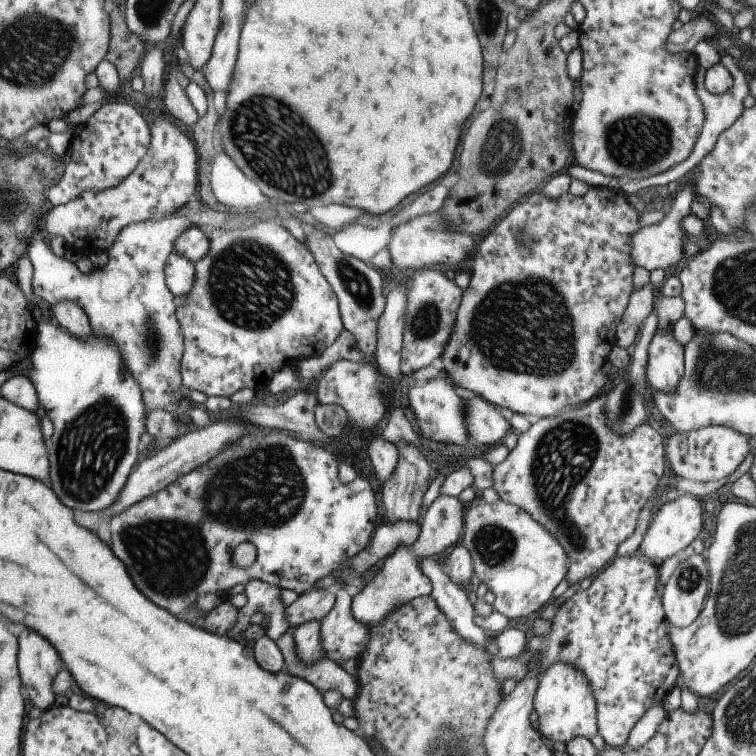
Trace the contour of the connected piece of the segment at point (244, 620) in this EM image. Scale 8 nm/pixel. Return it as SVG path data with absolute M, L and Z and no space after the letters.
M251 580L244 586L247 603L243 608L237 609L235 623L226 633L229 639L235 641L242 639L241 633L248 626L249 618L253 614L262 614L263 617L267 617L268 626L265 635L273 642L290 630L286 620L286 607L281 601L281 589L257 580Z

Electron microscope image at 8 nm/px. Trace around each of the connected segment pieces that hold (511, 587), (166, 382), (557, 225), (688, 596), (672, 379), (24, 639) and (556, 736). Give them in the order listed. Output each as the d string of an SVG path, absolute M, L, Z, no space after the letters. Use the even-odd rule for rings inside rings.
M497 499L492 504L473 504L463 510L462 532L458 545L465 548L471 557L473 573L478 583L484 584L487 591L495 597L492 610L497 611L507 620L523 618L529 614L539 613L542 607L548 605L553 590L559 582L566 578L568 557L559 542L526 511L516 505Z
M181 216L152 219L145 223L130 225L120 232L113 247L107 252L108 262L104 268L93 270L88 274L79 272L75 264L64 257L57 258L45 246L39 232L35 232L27 246L27 258L32 267L30 279L31 289L35 297L44 300L46 306L51 307L63 300L75 302L87 316L93 335L103 335L116 342L124 365L131 368L132 375L140 385L146 416L153 409L166 409L173 412L181 398L184 389L180 380L180 361L183 355L181 330L176 320L176 310L172 302L171 292L164 284L164 267L167 256L174 248L174 241L195 226Z
M593 187L583 197L572 196L565 192L556 200L546 200L537 190L517 202L503 218L497 220L495 228L477 244L477 250L474 250L473 258L469 260L469 286L462 292L457 323L448 344L439 356L441 357L439 366L443 369L441 371L447 374L447 380L450 381L449 375L453 378L452 383L455 386L481 396L481 399L505 414L522 414L529 420L553 419L560 414L560 411L581 407L601 394L600 392L607 382L605 374L602 373L602 367L612 346L616 343L614 336L616 327L633 292L633 267L628 262L629 238L641 228L639 212L631 208L625 196L626 194L620 189ZM522 233L528 237L524 238L524 243L521 243L520 246L519 236Z
M700 555L689 556L662 586L660 598L664 618L681 629L693 623L701 613L708 594L708 569Z
M657 330L647 348L645 375L651 388L663 393L673 393L684 372L684 348L675 343L671 331L659 333Z
M27 628L19 632L17 644L18 676L23 684L24 698L43 712L54 705L55 695L50 685L63 666L61 658L45 638Z
M562 663L549 666L538 678L532 699L532 710L537 713L537 732L549 744L567 745L576 737L591 739L597 733L595 702L580 671Z

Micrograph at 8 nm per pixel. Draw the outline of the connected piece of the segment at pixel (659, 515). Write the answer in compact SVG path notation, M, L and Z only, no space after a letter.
M680 493L676 500L667 502L653 511L643 540L639 544L639 554L660 566L666 559L687 547L703 529L705 514L702 505L702 501L695 500L692 495Z

